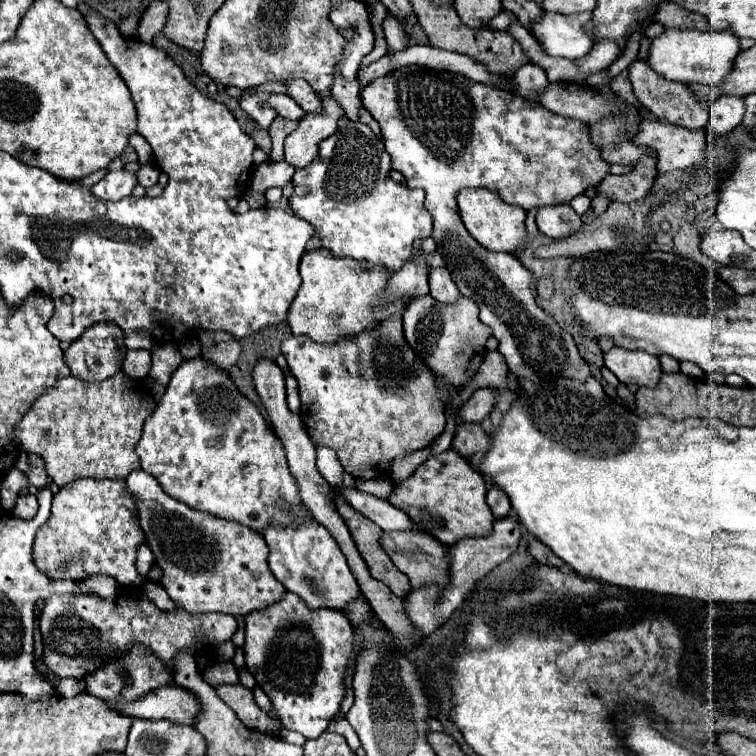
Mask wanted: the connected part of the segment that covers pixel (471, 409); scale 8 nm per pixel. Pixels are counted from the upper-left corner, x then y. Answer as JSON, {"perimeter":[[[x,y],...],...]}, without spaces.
{"perimeter":[[[480,388],[472,398],[462,406],[460,418],[464,422],[482,422],[494,406],[494,388]]]}

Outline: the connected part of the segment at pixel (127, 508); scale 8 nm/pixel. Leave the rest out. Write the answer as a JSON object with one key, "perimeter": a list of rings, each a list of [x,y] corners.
{"perimeter":[[[74,480],[54,494],[52,516],[36,532],[32,558],[36,568],[52,580],[84,580],[94,574],[106,574],[116,578],[120,586],[142,586],[146,580],[136,572],[136,552],[142,542],[144,532],[138,524],[136,502],[128,492],[126,480]]]}

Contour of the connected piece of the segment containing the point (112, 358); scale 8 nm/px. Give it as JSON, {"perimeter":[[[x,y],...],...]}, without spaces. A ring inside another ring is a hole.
{"perimeter":[[[98,322],[70,344],[70,348],[64,352],[64,362],[70,368],[72,376],[84,380],[84,382],[102,382],[110,376],[114,376],[124,362],[126,356],[126,344],[124,344],[124,332],[112,324],[112,322]]]}

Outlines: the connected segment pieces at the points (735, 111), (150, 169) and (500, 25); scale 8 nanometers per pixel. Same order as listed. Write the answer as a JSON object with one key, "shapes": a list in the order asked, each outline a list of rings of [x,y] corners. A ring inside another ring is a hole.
{"shapes":[[[[720,96],[710,106],[710,122],[708,122],[708,136],[718,138],[730,134],[740,122],[746,112],[742,98],[738,96]]],[[[146,164],[146,166],[140,166],[140,170],[136,172],[136,178],[138,178],[138,184],[144,186],[144,188],[150,188],[158,182],[158,176],[160,176],[160,170],[156,164]]],[[[502,11],[489,22],[488,28],[492,30],[507,30],[511,22],[516,18],[516,15],[510,11]]]]}

